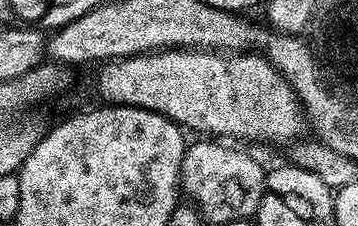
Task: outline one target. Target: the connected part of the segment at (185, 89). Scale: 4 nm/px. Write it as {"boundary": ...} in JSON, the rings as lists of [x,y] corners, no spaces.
{"boundary":[[[164,49],[162,51],[153,51],[145,55],[129,55],[126,59],[112,59],[104,62],[98,68],[99,76],[95,79],[95,87],[99,90],[99,95],[104,104],[107,105],[126,105],[129,107],[143,107],[146,111],[155,111],[159,115],[172,119],[174,123],[182,125],[184,128],[192,127],[195,131],[203,131],[207,137],[222,137],[227,141],[239,141],[235,139],[252,139],[255,143],[284,143],[290,144],[292,141],[298,140],[299,135],[305,131],[305,116],[303,113],[303,105],[300,103],[295,90],[291,88],[291,84],[287,82],[284,75],[280,73],[272,63],[259,53],[223,53],[219,54],[206,49]]]}

